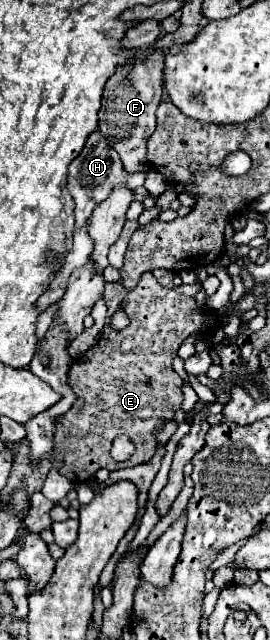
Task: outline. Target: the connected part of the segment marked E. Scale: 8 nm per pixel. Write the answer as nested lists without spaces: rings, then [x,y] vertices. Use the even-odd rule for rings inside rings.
[[[144,273],[140,279],[140,285],[134,291],[124,291],[120,283],[106,283],[104,289],[104,301],[108,307],[108,317],[116,313],[120,307],[130,317],[130,325],[122,331],[114,331],[110,327],[104,327],[98,343],[90,347],[80,359],[72,361],[68,369],[68,385],[76,395],[74,405],[56,419],[56,425],[60,429],[54,431],[54,453],[64,453],[66,465],[60,469],[60,475],[70,479],[72,483],[84,483],[94,481],[94,475],[98,469],[124,469],[124,467],[136,467],[142,463],[148,463],[156,451],[156,427],[164,425],[166,421],[174,419],[174,413],[180,409],[182,403],[182,379],[172,369],[172,359],[176,357],[178,347],[184,343],[188,335],[192,335],[196,329],[204,329],[204,333],[212,331],[216,327],[216,317],[210,313],[208,327],[204,327],[204,321],[208,319],[206,313],[192,313],[196,309],[196,301],[192,297],[186,297],[182,293],[176,293],[174,289],[162,287],[152,273]],[[116,435],[128,435],[132,437],[136,445],[136,453],[126,461],[118,463],[110,457],[110,447]]]

